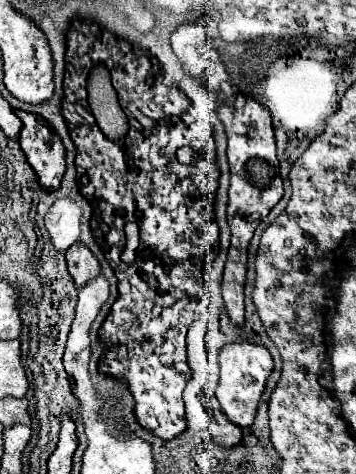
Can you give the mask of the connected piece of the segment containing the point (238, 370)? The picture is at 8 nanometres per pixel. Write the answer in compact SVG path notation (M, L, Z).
M238 341L238 343L228 343L218 351L218 363L220 363L220 379L218 379L216 397L222 405L222 411L238 427L250 427L256 417L264 383L274 367L272 357L264 345L252 341Z

